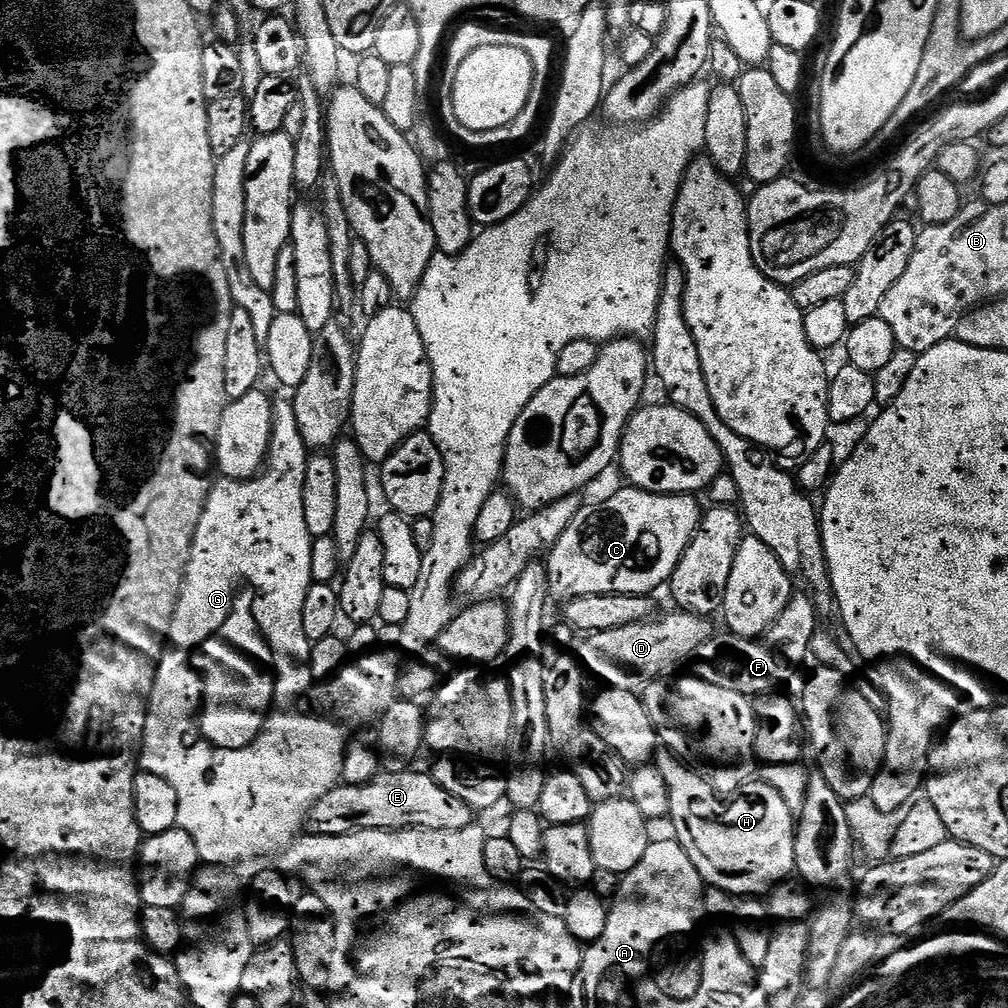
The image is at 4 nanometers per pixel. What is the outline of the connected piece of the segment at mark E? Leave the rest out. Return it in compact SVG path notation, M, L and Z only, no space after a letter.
M381 771L363 786L341 783L318 800L308 812L307 831L314 836L341 836L361 828L401 832L404 828L426 830L466 830L473 827L474 810L462 798L450 794L425 772Z

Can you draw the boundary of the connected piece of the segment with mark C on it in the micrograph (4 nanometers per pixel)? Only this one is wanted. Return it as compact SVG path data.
M624 486L621 492L614 493L609 500L604 500L601 504L594 505L593 508L588 508L588 506L581 507L580 513L574 518L574 522L570 522L570 526L566 528L562 534L562 538L558 538L558 542L553 544L547 553L546 571L551 595L555 599L557 596L560 602L567 602L576 596L585 596L586 594L614 594L617 592L618 594L630 594L631 596L647 596L655 593L655 588L660 588L663 584L665 587L671 581L674 570L682 558L682 554L688 549L688 543L696 537L696 531L700 525L702 515L702 507L700 508L700 504L696 500L699 499L692 494L686 496L663 496L657 492L647 492L641 488Z

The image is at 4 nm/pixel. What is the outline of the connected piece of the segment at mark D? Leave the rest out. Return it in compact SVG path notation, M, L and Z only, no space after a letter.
M672 610L669 616L653 618L643 624L622 626L618 630L593 632L583 637L584 645L578 659L589 673L601 680L601 685L639 693L640 688L655 682L656 678L678 664L691 661L698 646L714 635L711 619L695 616L693 612Z

